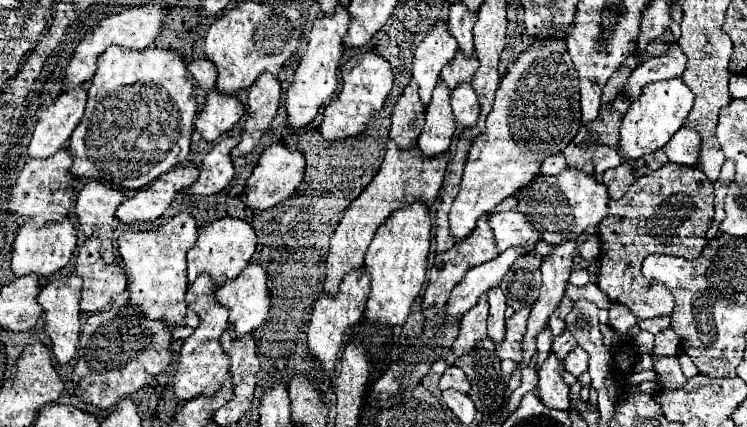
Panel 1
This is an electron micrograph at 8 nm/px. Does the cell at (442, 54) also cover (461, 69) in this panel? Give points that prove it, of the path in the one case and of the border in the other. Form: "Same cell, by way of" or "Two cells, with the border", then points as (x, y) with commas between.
Two cells, with the border (440, 80), (440, 74), (442, 73), (443, 67), (445, 67), (445, 65), (450, 64), (450, 62), (454, 60), (455, 55), (458, 52)

